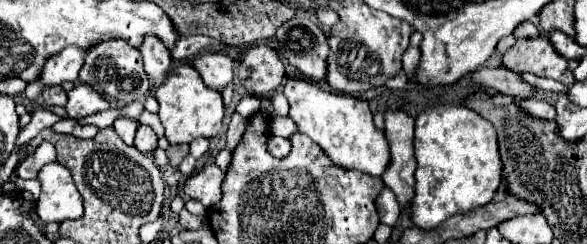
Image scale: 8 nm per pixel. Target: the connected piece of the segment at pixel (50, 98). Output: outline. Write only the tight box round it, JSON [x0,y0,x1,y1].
[44,87,68,107]

